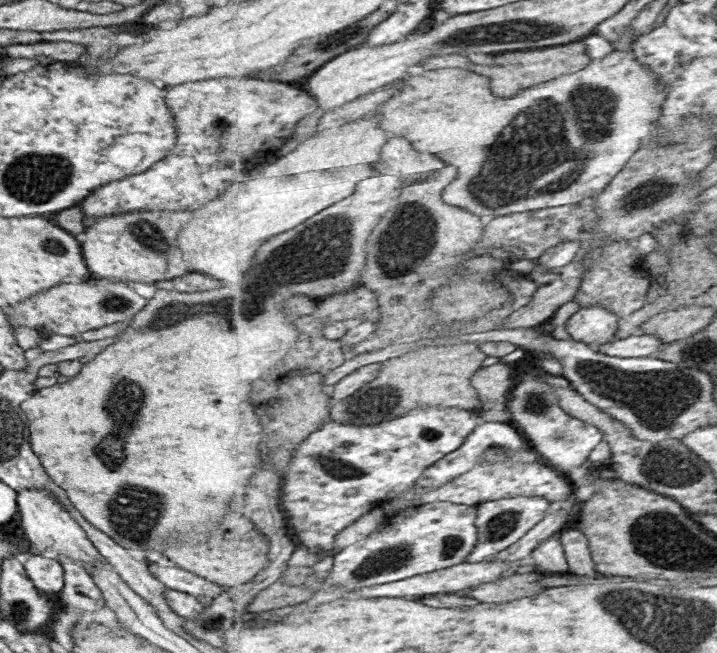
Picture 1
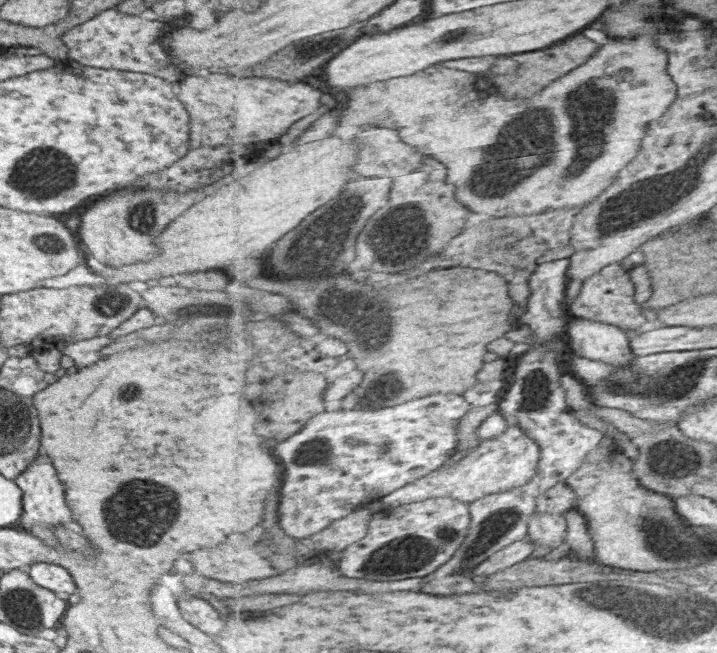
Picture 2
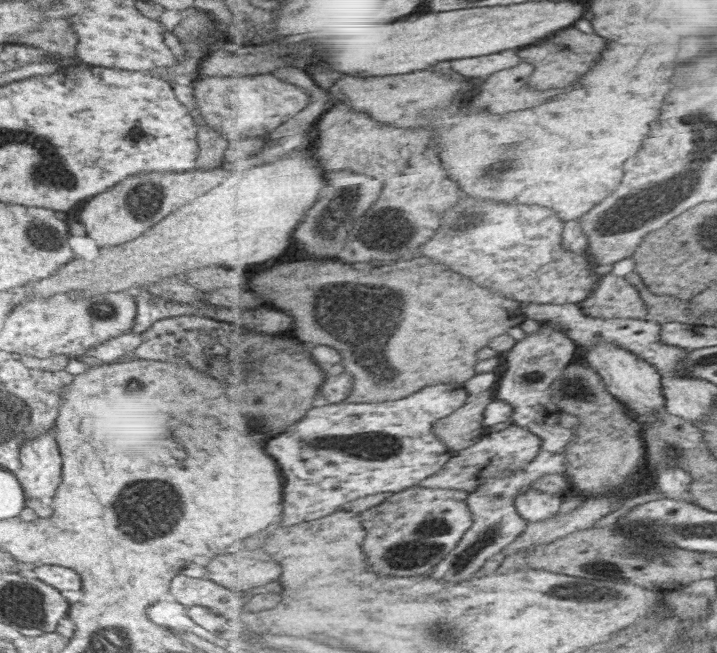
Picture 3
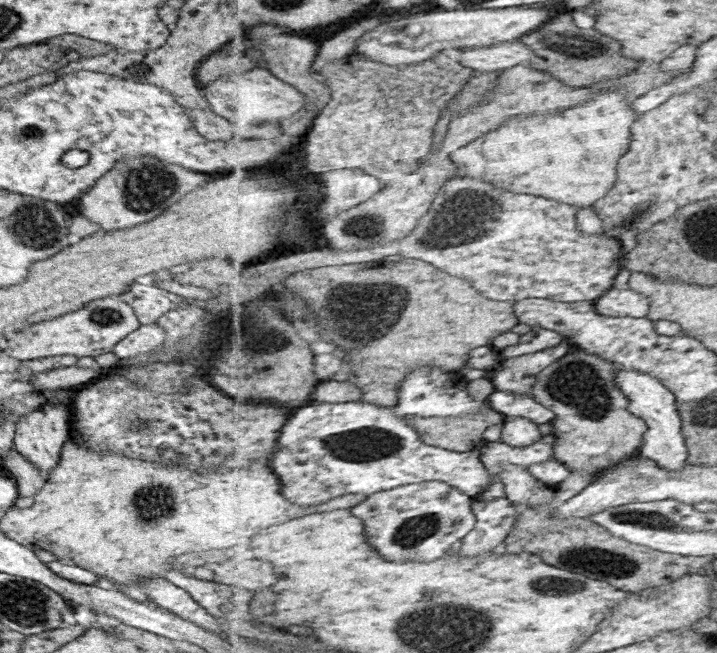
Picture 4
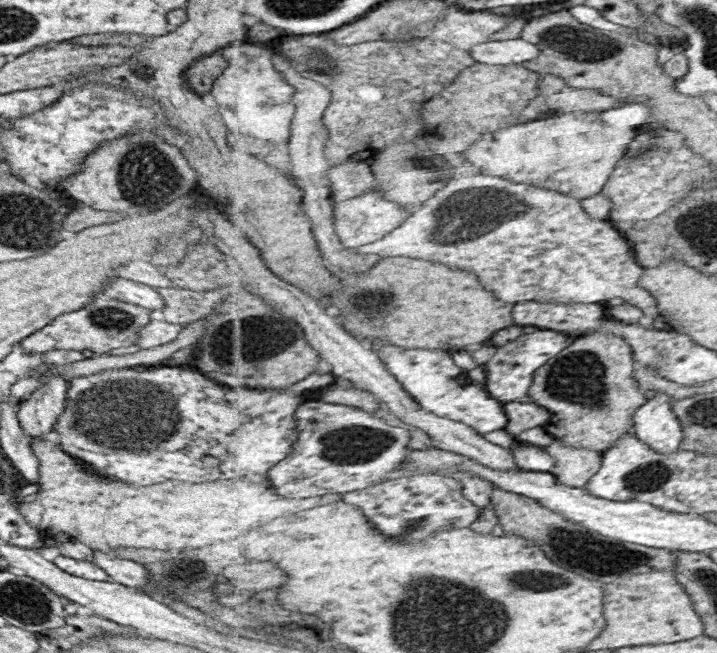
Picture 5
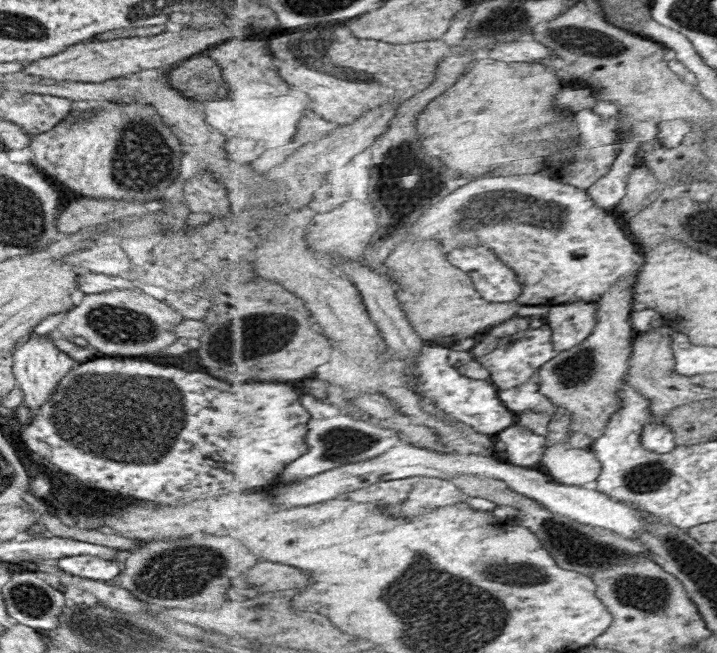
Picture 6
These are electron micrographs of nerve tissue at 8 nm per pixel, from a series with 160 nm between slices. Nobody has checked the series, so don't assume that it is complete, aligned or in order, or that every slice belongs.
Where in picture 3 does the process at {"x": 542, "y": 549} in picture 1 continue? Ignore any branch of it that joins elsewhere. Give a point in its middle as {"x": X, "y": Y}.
{"x": 536, "y": 506}

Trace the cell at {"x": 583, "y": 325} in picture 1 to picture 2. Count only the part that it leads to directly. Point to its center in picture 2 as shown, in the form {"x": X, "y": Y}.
{"x": 602, "y": 342}

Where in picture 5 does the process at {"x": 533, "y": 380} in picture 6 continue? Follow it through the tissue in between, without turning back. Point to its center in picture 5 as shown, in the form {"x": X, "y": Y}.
{"x": 524, "y": 415}

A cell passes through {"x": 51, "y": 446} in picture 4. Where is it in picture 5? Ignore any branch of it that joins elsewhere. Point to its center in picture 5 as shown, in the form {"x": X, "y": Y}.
{"x": 37, "y": 414}

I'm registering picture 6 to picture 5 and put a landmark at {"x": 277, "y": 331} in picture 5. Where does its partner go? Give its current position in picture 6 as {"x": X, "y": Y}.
{"x": 277, "y": 331}

